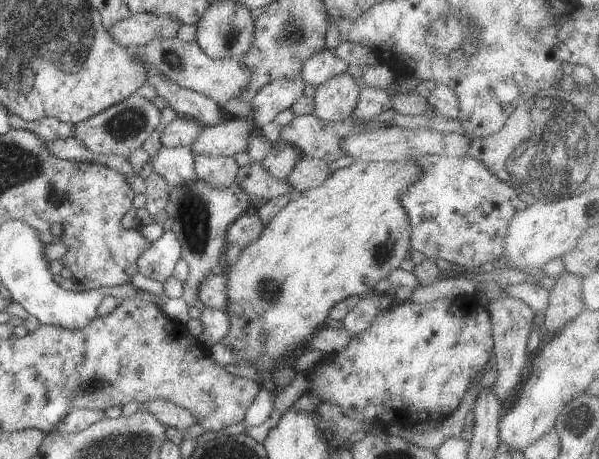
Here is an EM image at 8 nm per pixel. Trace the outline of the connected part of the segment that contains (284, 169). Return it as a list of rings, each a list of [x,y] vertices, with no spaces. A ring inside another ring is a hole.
[[[281,139],[271,145],[271,151],[265,153],[260,162],[269,171],[270,176],[273,175],[279,181],[283,181],[295,167],[300,156],[301,153],[297,148]]]

